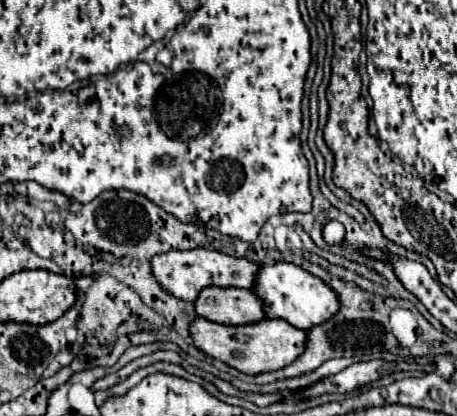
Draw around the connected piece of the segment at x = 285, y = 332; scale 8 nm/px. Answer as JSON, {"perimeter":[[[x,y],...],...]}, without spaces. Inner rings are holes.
{"perimeter":[[[196,317],[194,323],[190,325],[190,333],[194,339],[194,345],[204,351],[206,355],[224,361],[230,367],[236,367],[242,373],[248,375],[258,375],[266,371],[278,371],[286,365],[290,365],[294,359],[298,359],[304,353],[306,341],[308,341],[308,331],[292,327],[284,319],[262,319],[254,325],[244,325],[244,327],[228,327],[222,323],[212,323],[204,317]],[[244,333],[246,341],[238,341],[236,335]]]}

